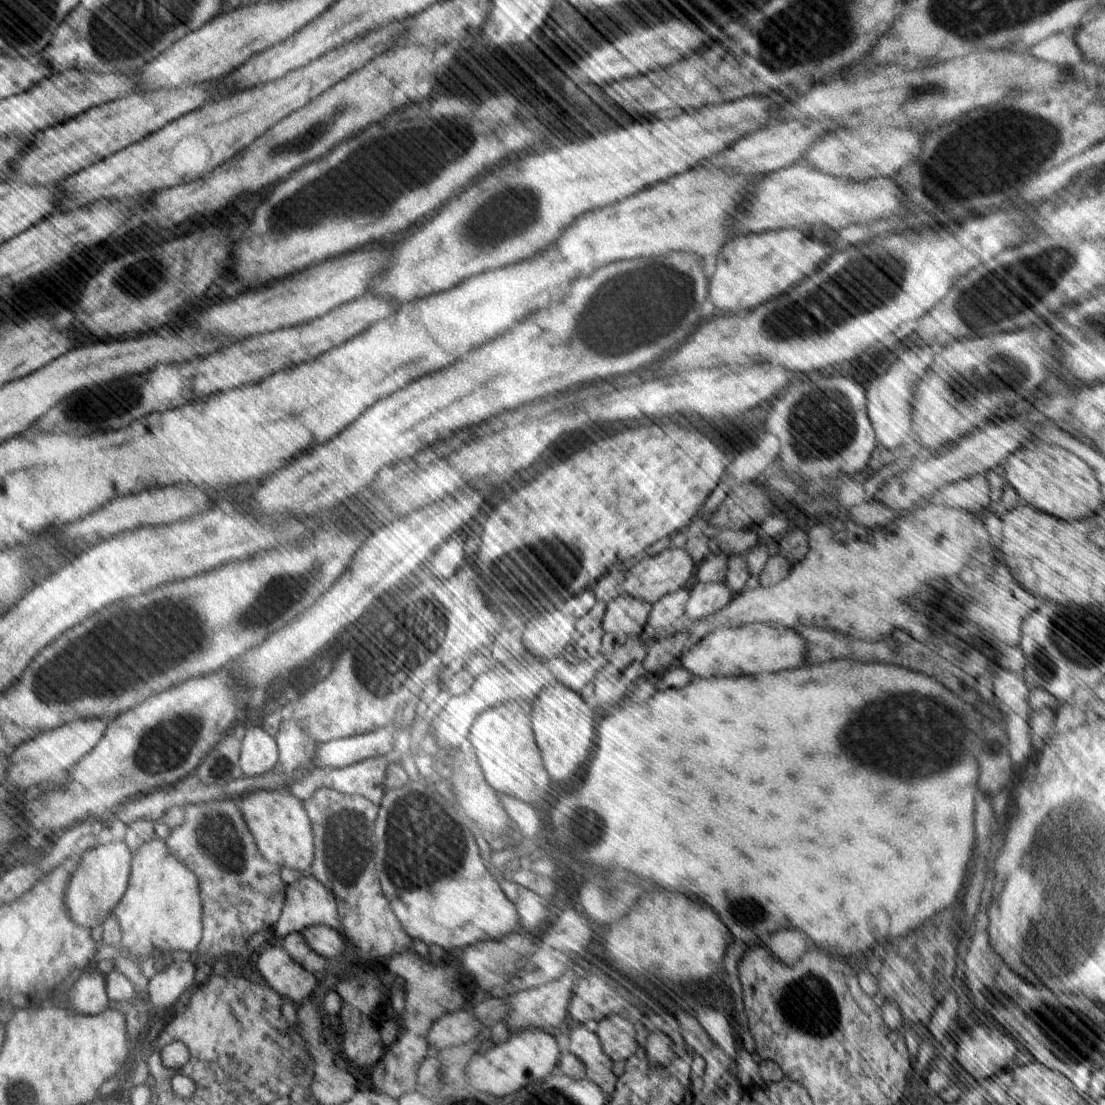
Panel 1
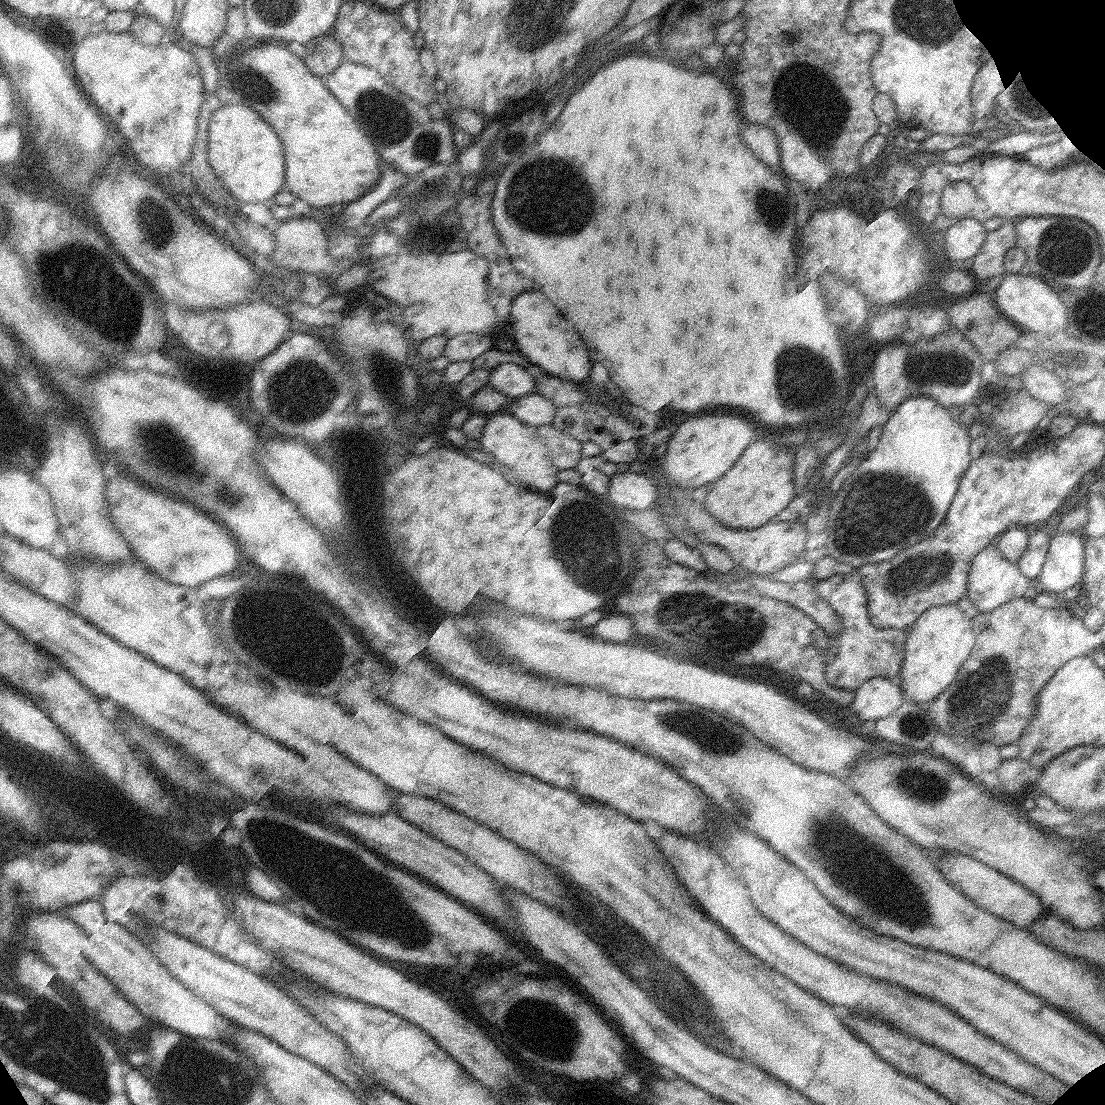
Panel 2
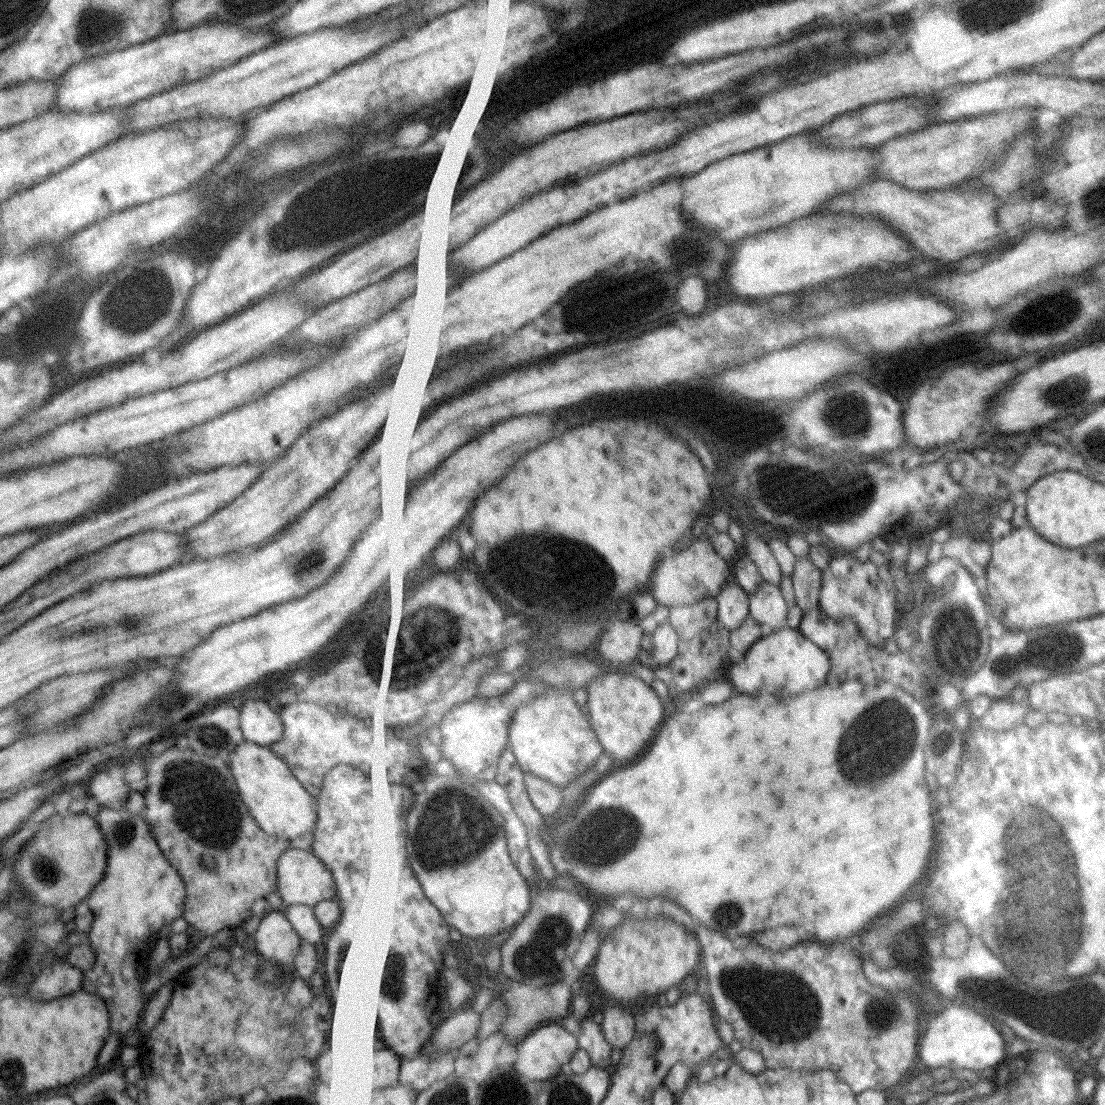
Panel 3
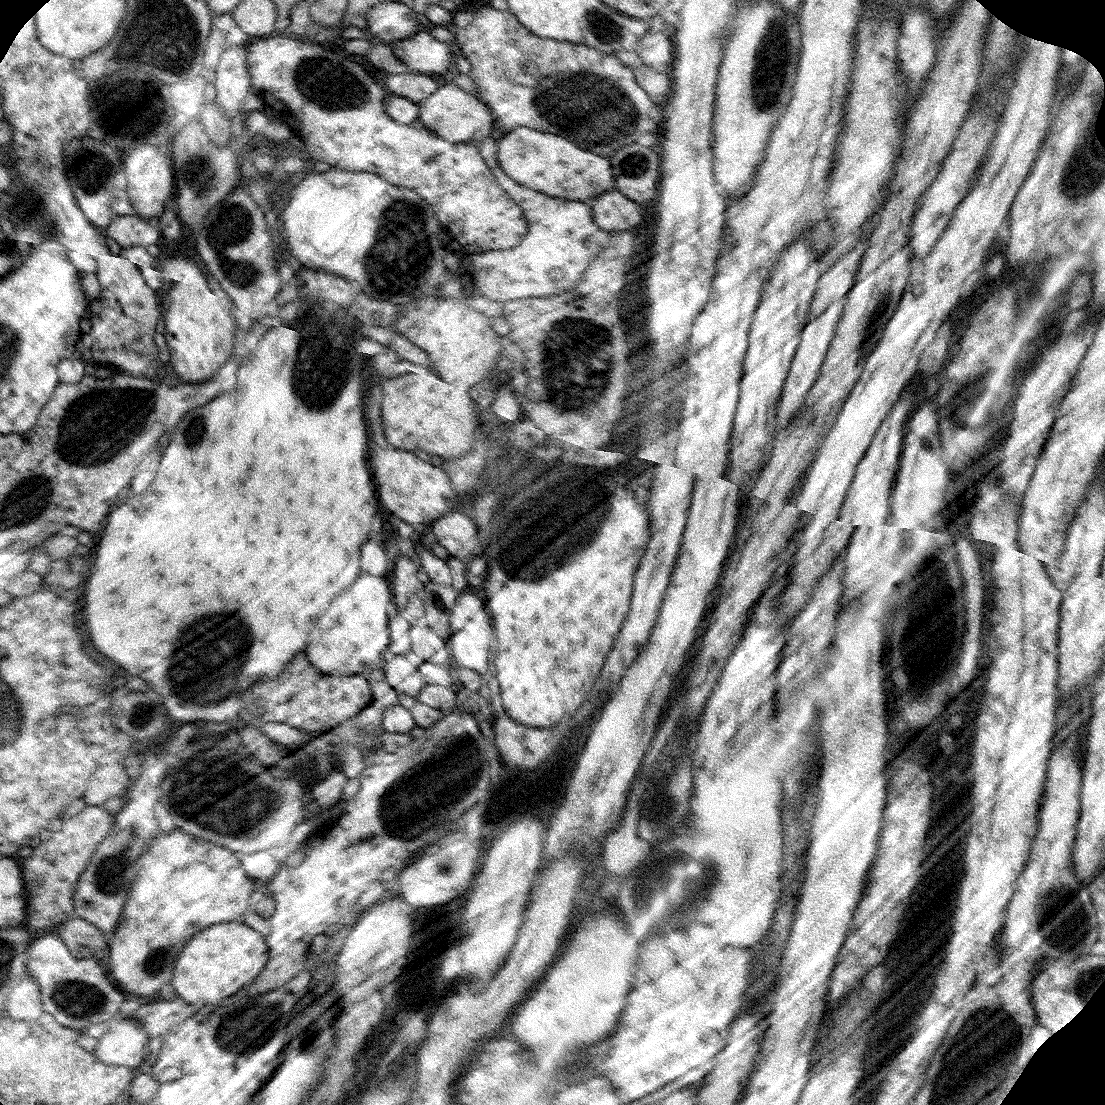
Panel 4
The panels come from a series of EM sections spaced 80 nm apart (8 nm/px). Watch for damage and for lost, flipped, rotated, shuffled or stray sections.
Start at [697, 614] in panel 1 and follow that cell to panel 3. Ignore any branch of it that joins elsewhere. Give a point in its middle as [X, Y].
[770, 607]

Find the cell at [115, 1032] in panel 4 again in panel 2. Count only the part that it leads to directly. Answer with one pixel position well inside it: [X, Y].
[205, 16]

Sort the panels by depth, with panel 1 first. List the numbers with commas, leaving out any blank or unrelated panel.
1, 2, 3, 4

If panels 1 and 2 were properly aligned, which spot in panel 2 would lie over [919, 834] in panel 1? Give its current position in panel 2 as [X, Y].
[602, 118]

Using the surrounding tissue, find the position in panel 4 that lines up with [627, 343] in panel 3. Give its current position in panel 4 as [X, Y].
[625, 775]

